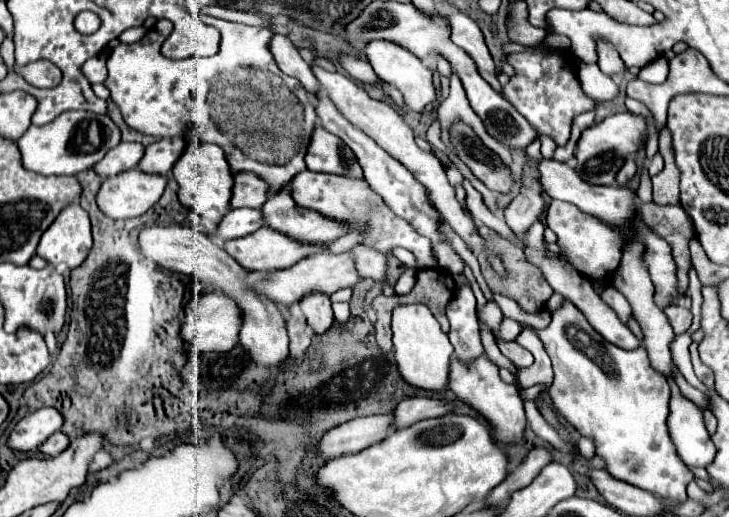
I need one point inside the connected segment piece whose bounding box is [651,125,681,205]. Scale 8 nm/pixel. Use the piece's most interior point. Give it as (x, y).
(665, 185)

